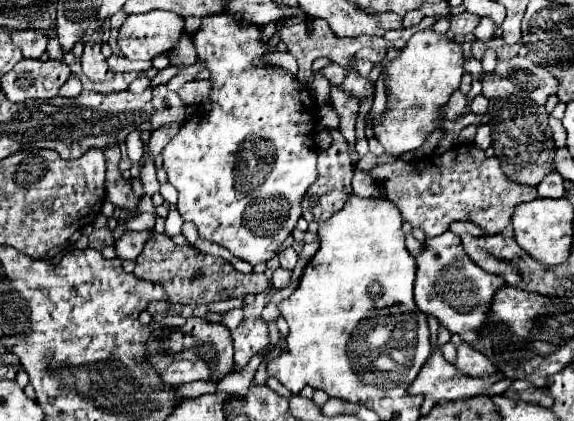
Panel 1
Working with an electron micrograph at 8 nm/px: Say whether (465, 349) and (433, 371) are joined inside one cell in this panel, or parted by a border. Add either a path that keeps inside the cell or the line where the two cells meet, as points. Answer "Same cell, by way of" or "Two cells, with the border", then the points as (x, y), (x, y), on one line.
Two cells, with the border (454, 364), (458, 370), (462, 370), (464, 374), (473, 377), (483, 378), (495, 375), (498, 372)

